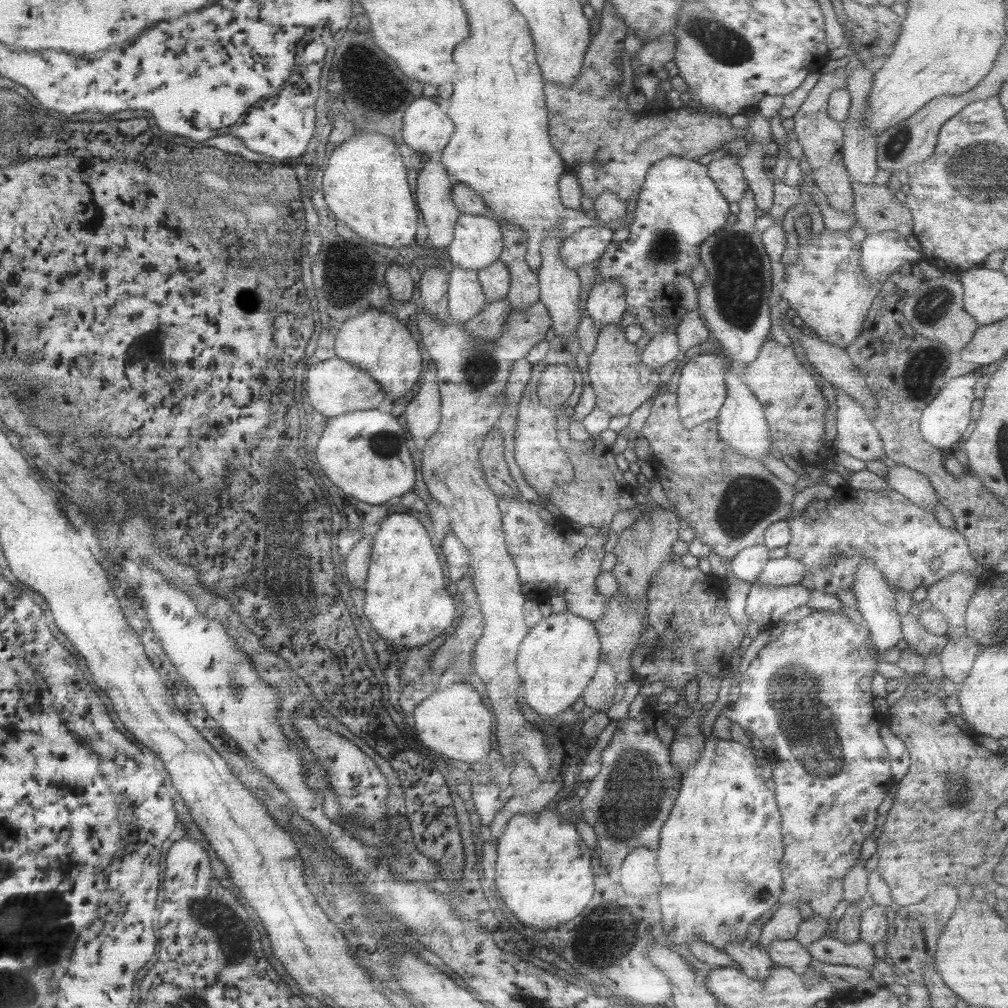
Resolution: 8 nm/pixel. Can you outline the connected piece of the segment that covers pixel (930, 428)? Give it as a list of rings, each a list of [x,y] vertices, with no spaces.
[[[985,367],[965,376],[950,379],[943,384],[937,395],[921,411],[918,419],[920,438],[935,449],[954,448],[961,439],[963,430],[970,422],[970,408],[973,403],[973,388],[975,383],[986,376]]]

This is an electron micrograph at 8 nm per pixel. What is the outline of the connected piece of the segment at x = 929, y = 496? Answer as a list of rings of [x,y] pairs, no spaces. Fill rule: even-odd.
[[[891,463],[884,481],[888,488],[901,494],[918,508],[933,513],[933,507],[938,501],[926,476],[906,466]]]

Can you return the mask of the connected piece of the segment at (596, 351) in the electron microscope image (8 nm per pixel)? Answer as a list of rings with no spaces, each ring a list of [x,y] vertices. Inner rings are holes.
[[[619,321],[601,327],[595,339],[595,347],[588,356],[587,380],[595,393],[594,406],[607,412],[610,417],[630,415],[661,387],[659,371],[650,370],[640,362],[635,343],[627,341],[623,333]]]

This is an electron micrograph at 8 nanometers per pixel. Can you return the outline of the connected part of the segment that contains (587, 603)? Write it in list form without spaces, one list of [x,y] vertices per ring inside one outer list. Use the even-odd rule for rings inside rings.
[[[498,498],[501,530],[503,531],[506,551],[509,553],[520,582],[521,594],[526,600],[548,602],[551,595],[561,596],[566,602],[566,610],[592,623],[601,618],[605,610],[605,599],[595,591],[595,580],[599,576],[599,563],[603,560],[603,545],[606,537],[599,532],[584,536],[578,530],[561,534],[559,526],[555,530],[555,517],[544,506],[526,502],[519,498]]]

